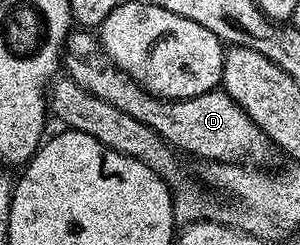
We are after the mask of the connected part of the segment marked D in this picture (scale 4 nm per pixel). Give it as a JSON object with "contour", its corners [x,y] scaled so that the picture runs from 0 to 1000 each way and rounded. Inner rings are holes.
{"contour":[[[237,122],[213,196],[213,290],[253,347],[360,412],[360,429],[387,429],[387,445],[427,461],[427,478],[493,510],[597,620],[623,616],[660,649],[703,649],[697,661],[713,673],[867,673],[907,616],[907,588],[880,539],[750,371],[717,363],[637,404],[527,404],[497,388],[440,310],[347,245],[347,212],[297,122]]]}

